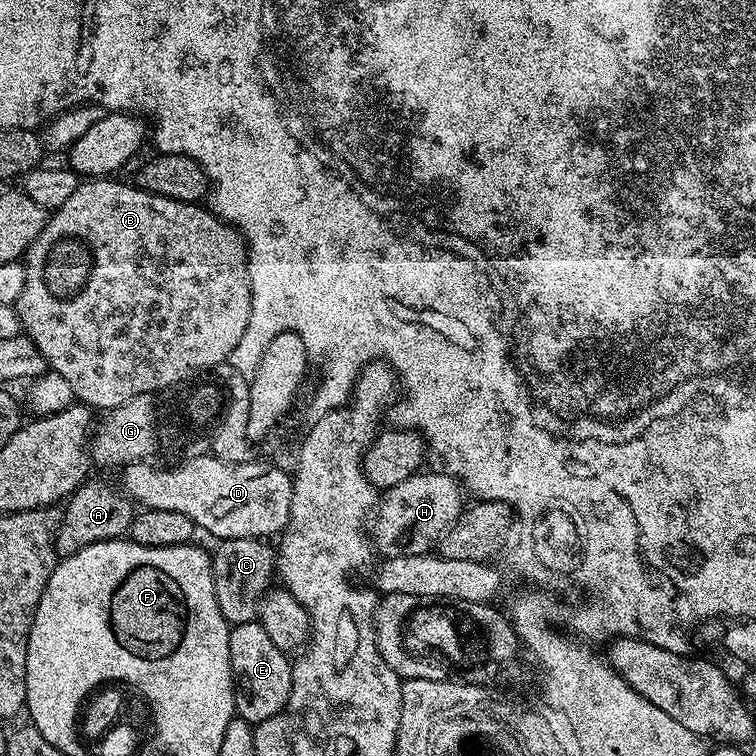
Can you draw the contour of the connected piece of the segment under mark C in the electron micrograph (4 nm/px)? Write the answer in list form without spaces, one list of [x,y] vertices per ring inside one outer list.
[[[234,538],[219,541],[211,553],[212,577],[214,578],[214,598],[218,598],[218,610],[228,625],[241,624],[256,620],[260,611],[260,602],[269,588],[273,587],[276,570],[276,553],[273,545],[263,539]]]

